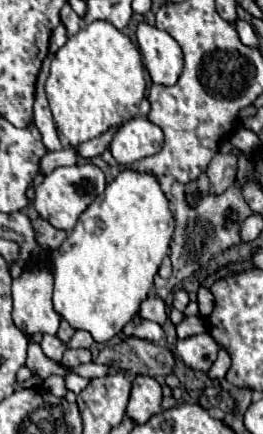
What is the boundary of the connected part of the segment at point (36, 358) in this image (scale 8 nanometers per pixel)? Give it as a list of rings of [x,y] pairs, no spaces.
[[[29,341],[29,353],[27,353],[27,363],[25,363],[35,377],[41,377],[43,381],[51,375],[59,375],[59,377],[67,377],[71,371],[67,367],[63,367],[59,361],[49,359],[41,347],[37,343]]]

